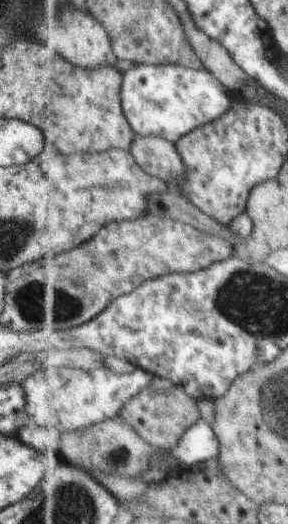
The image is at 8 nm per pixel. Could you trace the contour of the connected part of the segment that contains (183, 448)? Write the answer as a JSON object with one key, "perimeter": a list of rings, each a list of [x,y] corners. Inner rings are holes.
{"perimeter":[[[202,419],[185,432],[177,448],[171,448],[171,450],[167,448],[165,452],[175,456],[185,466],[205,464],[221,456],[221,440],[211,425],[206,424]]]}

